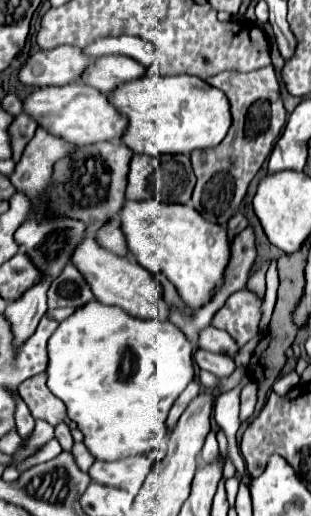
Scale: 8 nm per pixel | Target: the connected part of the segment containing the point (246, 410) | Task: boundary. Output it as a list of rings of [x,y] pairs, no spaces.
[[[245,385],[240,395],[240,421],[243,423],[254,412],[257,403],[257,396],[247,396],[247,385]]]

